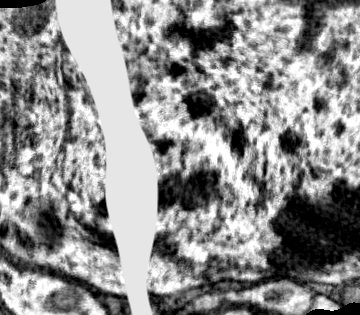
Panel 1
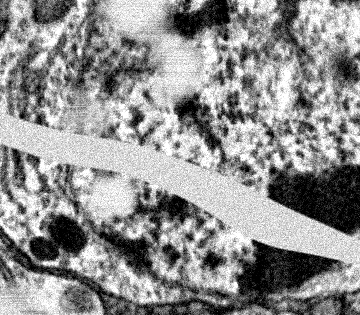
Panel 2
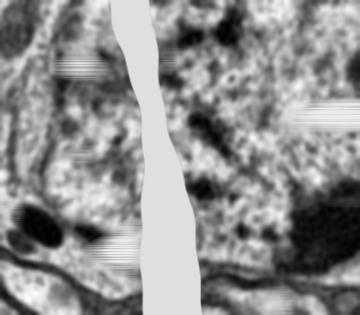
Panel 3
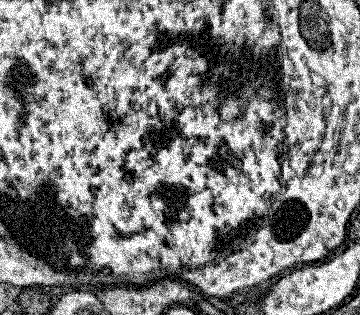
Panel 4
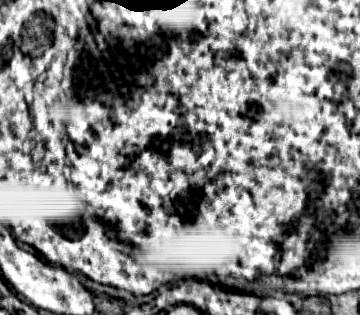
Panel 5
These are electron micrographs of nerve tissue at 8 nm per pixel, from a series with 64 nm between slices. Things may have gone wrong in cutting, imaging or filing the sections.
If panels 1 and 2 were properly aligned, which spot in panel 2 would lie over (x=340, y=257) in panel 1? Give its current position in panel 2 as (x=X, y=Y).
(x=317, y=268)

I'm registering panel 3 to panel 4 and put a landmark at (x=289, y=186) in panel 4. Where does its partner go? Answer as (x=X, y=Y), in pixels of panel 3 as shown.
(x=28, y=191)

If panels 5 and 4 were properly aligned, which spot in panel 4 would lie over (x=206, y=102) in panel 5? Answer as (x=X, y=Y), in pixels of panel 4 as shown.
(x=149, y=107)

